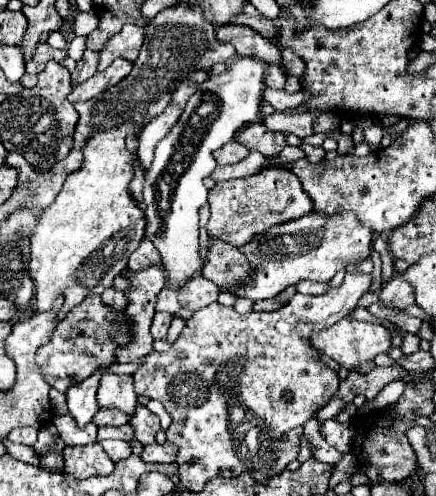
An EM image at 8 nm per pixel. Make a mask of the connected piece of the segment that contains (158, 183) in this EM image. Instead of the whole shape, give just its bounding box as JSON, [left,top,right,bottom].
[144,58,264,288]

